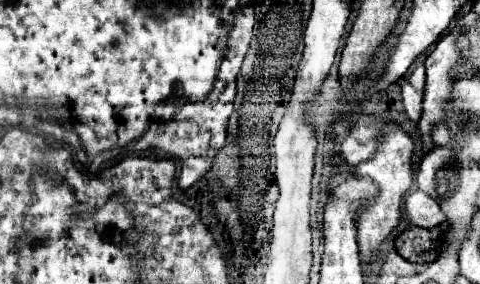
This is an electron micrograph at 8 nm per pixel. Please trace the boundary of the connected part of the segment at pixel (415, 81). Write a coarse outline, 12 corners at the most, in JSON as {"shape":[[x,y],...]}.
{"shape":[[425,66],[413,70],[409,82],[415,90],[423,92],[425,86]]}

